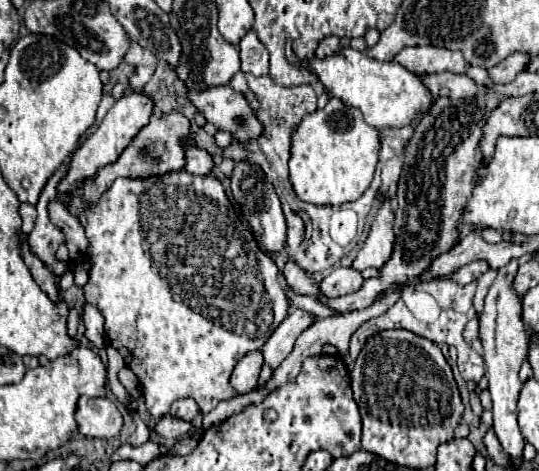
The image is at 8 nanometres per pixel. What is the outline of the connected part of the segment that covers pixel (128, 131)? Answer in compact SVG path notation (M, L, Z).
M135 91L129 95L123 95L119 101L113 103L113 107L107 111L105 119L101 121L101 125L97 127L97 131L81 145L81 149L77 149L73 153L73 163L69 173L65 175L65 179L59 183L59 193L63 199L69 199L67 191L71 191L77 181L85 181L87 177L93 177L101 167L113 163L119 159L119 155L123 153L123 149L133 141L133 137L139 133L139 129L143 129L153 113L153 99L149 95L145 95L143 91Z

